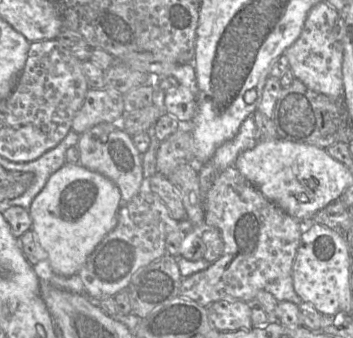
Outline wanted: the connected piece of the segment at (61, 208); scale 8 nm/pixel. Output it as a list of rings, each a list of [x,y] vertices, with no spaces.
[[[66,163],[50,176],[44,188],[33,199],[28,211],[32,219],[31,229],[46,251],[49,264],[56,274],[63,276],[78,274],[88,256],[117,225],[122,203],[120,191],[110,179],[79,163]]]

